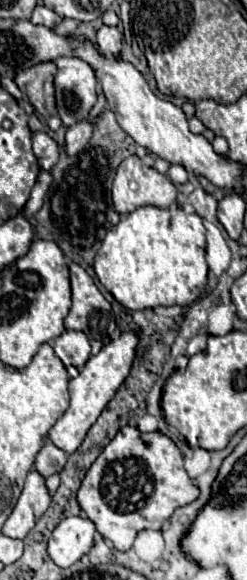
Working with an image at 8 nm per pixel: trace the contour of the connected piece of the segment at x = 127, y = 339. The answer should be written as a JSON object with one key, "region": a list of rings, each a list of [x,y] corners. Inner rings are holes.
{"region":[[[122,332],[116,340],[110,340],[106,346],[102,346],[102,350],[96,356],[92,356],[84,364],[78,378],[70,380],[70,384],[68,384],[70,406],[56,420],[56,424],[50,428],[50,440],[60,450],[64,450],[66,454],[72,454],[82,444],[88,428],[96,422],[100,412],[106,408],[106,404],[112,400],[116,390],[126,380],[130,366],[132,366],[132,360],[134,360],[134,354],[136,354],[136,346],[138,346],[138,336],[134,332]]]}

